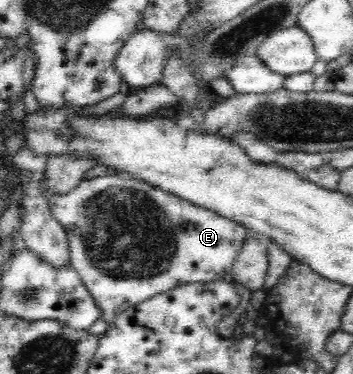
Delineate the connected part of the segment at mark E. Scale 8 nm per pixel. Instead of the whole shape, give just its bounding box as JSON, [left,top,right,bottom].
[49,173,250,338]

